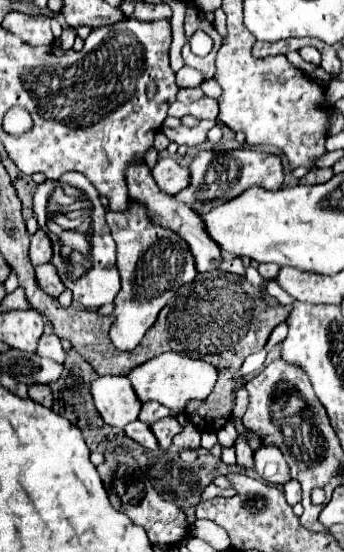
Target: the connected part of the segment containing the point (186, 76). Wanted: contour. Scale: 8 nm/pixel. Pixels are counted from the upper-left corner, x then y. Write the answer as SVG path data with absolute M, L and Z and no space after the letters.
M184 66L184 68L180 68L180 70L176 72L176 84L178 84L180 88L200 86L200 82L202 82L202 80L204 80L204 76L202 76L198 70L188 68L188 66Z

